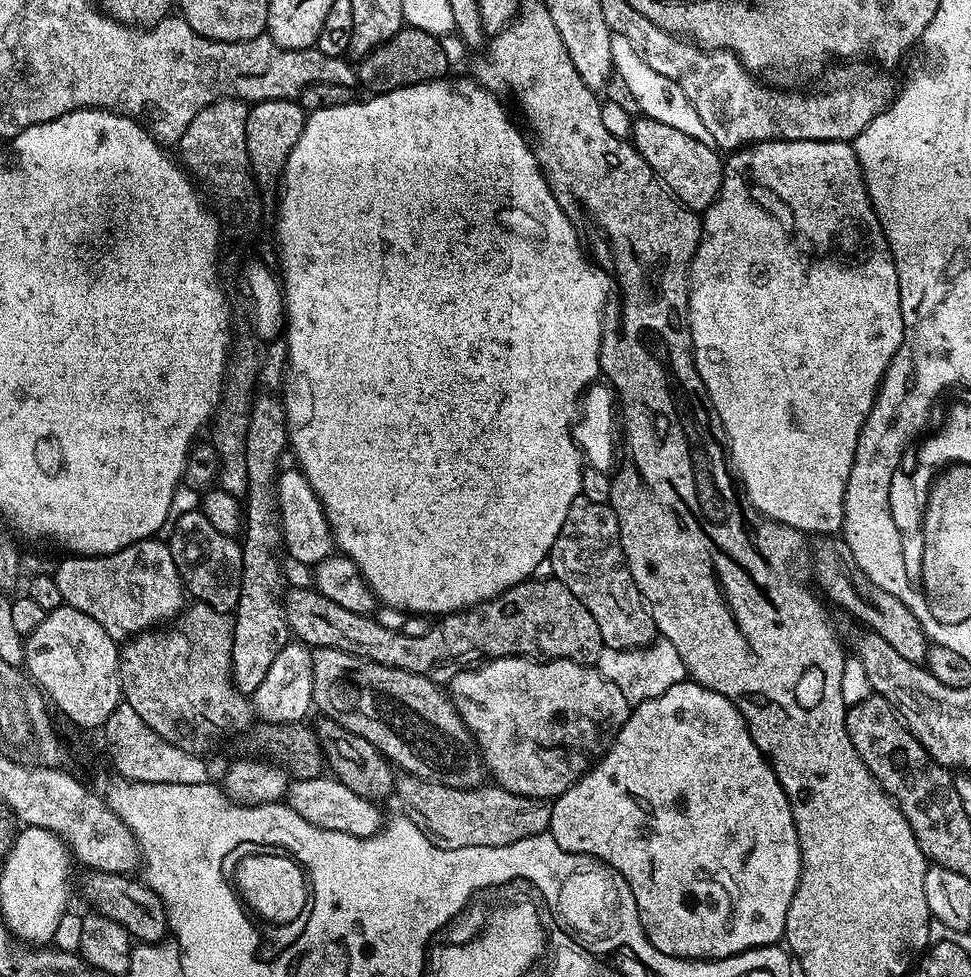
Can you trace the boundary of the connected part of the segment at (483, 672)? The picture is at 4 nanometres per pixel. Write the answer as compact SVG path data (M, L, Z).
M503 656L497 660L488 660L479 666L473 666L464 672L458 673L452 681L450 681L450 697L453 706L457 708L458 714L464 726L469 729L471 736L476 740L479 753L483 756L490 776L496 780L495 783L501 788L510 790L519 796L529 796L535 800L545 802L551 801L557 796L561 796L570 786L574 786L574 782L578 782L583 778L585 772L603 757L608 751L608 747L616 741L616 736L622 730L622 726L628 720L630 705L628 699L622 694L622 690L618 690L618 686L614 686L614 682L610 682L595 667L579 664L573 660L544 660L541 662L536 658L525 658L523 656Z

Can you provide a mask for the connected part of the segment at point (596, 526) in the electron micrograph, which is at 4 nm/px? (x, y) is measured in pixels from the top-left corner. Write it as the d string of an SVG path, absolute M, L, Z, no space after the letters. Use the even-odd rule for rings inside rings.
M577 496L575 502L570 506L570 510L566 510L566 522L562 522L562 530L558 530L558 538L554 542L550 553L550 565L552 564L551 575L562 582L562 586L566 586L566 590L570 590L570 594L574 594L574 598L578 598L578 602L582 602L582 606L586 606L586 610L590 610L590 614L594 618L594 622L598 622L598 634L602 634L602 642L605 648L612 648L615 652L623 652L625 650L633 650L637 648L647 648L649 644L657 639L658 633L656 623L652 620L652 615L648 612L648 606L640 597L638 586L634 582L634 578L628 569L628 563L624 557L622 550L622 542L620 541L620 527L618 526L618 518L614 514L614 510L608 504L599 504L598 502L590 502L585 496Z

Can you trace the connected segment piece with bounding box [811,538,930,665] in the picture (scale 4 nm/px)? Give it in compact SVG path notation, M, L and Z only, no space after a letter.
M824 538L817 544L820 545L817 548L815 546L811 553L811 571L814 573L814 580L817 580L815 583L819 591L829 601L832 599L838 607L845 608L854 619L861 620L868 632L886 638L886 642L890 642L890 646L897 654L902 654L906 662L923 665L928 656L930 641L918 618L911 612L910 606L906 606L905 602L889 591L882 590L882 586L874 586L874 582L870 582L866 574L862 574L862 566L854 562L854 554L850 554L850 546L846 546L844 539Z

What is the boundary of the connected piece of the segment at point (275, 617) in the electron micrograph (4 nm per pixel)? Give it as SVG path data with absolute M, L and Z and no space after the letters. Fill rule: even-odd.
M257 391L250 410L246 433L246 469L248 492L242 497L243 527L241 594L234 611L232 681L237 690L253 694L269 673L274 658L290 641L288 619L282 597L286 581L282 575L282 545L284 527L280 524L280 494L278 477L282 471L280 459L289 447L286 410L279 391Z

